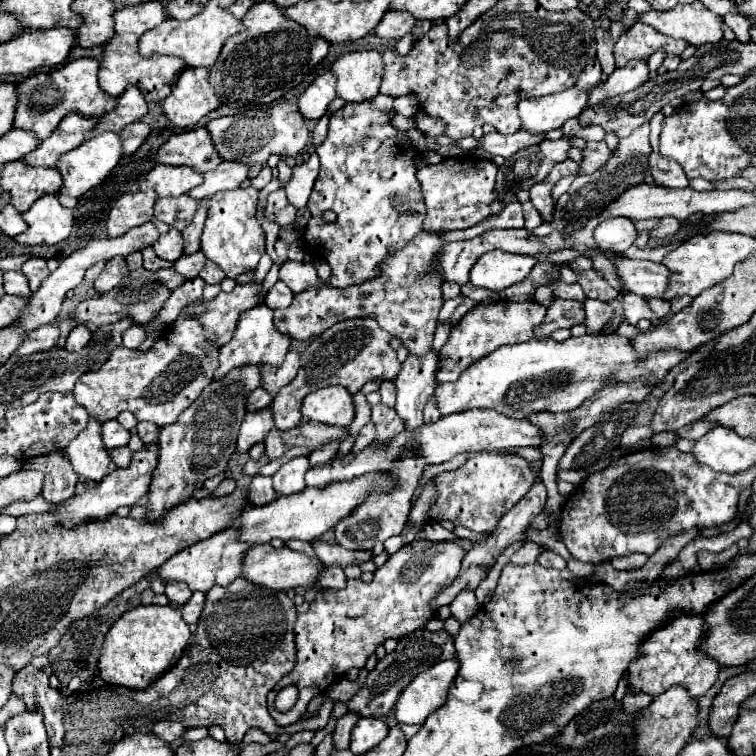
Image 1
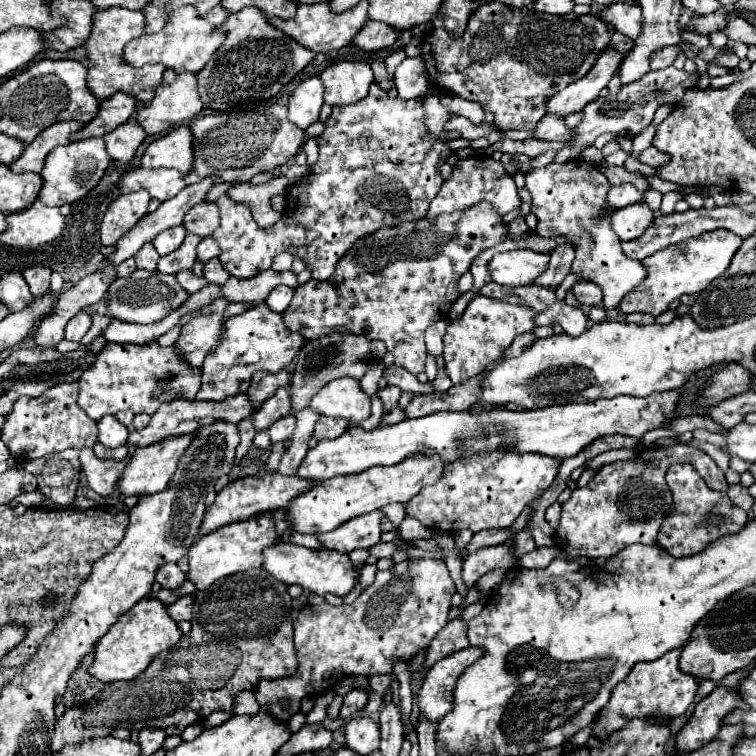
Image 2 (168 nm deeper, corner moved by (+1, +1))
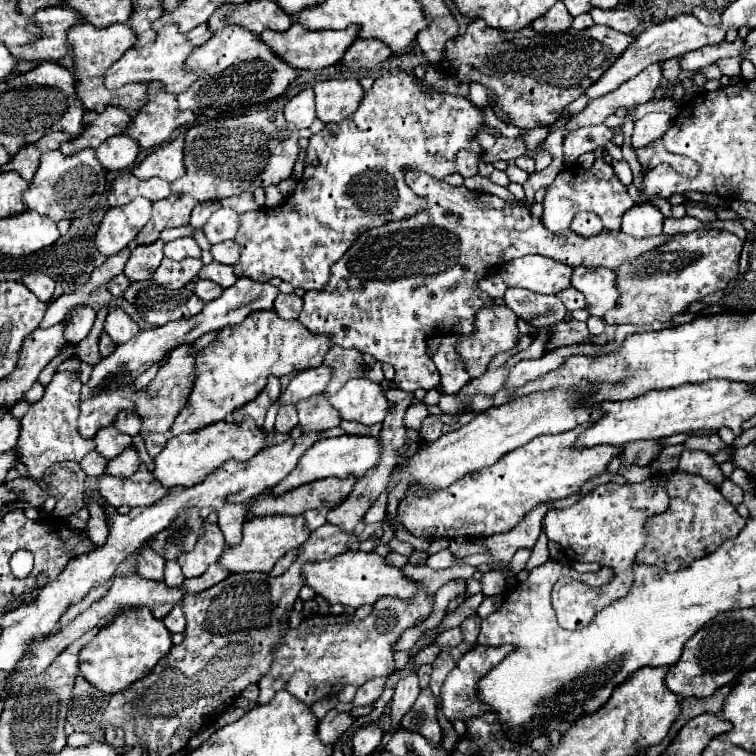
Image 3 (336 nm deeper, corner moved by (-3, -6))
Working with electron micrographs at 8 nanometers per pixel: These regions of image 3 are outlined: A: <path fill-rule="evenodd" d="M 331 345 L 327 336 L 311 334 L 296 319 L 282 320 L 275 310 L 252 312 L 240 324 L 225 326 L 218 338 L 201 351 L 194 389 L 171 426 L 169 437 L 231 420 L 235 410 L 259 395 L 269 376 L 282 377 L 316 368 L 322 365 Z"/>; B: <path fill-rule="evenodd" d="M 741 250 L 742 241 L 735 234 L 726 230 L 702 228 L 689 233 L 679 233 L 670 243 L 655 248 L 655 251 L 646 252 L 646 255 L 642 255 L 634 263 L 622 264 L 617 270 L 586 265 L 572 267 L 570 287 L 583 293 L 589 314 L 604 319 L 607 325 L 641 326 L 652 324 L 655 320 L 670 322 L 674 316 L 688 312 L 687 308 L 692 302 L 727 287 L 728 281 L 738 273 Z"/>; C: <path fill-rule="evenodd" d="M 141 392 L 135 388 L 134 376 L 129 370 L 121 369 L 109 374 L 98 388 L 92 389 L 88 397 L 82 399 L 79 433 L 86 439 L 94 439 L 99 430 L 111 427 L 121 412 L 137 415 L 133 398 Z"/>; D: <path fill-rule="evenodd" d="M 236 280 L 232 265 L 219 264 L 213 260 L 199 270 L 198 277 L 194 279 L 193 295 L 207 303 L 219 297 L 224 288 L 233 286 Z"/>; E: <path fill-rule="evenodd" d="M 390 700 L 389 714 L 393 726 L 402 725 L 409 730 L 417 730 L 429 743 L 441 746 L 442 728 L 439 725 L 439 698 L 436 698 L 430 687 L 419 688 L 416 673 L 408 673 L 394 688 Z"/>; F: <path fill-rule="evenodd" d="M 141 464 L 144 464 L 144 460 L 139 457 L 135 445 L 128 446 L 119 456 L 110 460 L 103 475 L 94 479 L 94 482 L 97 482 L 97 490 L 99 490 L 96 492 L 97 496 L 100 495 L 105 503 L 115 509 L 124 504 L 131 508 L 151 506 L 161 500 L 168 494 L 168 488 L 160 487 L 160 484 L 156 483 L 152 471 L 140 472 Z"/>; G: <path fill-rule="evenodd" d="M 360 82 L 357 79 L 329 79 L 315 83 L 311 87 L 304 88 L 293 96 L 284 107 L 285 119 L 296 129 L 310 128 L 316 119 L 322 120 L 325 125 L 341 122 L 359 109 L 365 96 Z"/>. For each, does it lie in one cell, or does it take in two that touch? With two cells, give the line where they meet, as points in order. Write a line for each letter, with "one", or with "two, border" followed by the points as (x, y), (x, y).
A: one
B: two, border (615, 270), (619, 294), (617, 302), (603, 318)
C: one
D: two, border (197, 277), (214, 281), (223, 288)
E: two, border (421, 689), (413, 706), (401, 719), (402, 724)
F: two, border (138, 471), (127, 477), (105, 473)
G: two, border (312, 86), (314, 102), (317, 118)

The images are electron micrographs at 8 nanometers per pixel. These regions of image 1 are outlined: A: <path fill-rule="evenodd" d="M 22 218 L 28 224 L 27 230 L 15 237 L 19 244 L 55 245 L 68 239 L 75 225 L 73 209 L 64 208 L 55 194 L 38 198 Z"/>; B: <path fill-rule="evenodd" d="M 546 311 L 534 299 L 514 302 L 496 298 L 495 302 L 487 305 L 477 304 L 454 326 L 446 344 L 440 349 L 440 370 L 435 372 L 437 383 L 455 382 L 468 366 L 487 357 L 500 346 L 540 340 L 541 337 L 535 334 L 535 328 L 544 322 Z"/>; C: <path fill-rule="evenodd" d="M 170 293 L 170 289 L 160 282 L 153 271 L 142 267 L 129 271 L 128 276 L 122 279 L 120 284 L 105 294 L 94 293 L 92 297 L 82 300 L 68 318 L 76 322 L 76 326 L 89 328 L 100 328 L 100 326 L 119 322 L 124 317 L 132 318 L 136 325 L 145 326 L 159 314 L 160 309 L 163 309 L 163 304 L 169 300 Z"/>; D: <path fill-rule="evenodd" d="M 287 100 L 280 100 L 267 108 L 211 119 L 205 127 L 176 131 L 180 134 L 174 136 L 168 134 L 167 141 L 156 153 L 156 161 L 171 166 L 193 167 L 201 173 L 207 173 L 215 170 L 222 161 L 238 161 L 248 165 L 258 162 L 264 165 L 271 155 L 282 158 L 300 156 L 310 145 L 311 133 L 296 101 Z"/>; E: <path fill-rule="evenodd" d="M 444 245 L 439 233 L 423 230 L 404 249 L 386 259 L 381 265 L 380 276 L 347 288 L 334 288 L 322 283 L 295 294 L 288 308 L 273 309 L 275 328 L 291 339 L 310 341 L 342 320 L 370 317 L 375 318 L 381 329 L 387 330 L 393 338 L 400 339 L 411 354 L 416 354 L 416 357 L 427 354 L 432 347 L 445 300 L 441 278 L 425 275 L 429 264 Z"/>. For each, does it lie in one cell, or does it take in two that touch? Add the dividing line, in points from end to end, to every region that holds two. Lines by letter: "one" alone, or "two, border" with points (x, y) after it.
A: one
B: one
C: one
D: two, border (205, 126), (216, 152), (223, 160)
E: one

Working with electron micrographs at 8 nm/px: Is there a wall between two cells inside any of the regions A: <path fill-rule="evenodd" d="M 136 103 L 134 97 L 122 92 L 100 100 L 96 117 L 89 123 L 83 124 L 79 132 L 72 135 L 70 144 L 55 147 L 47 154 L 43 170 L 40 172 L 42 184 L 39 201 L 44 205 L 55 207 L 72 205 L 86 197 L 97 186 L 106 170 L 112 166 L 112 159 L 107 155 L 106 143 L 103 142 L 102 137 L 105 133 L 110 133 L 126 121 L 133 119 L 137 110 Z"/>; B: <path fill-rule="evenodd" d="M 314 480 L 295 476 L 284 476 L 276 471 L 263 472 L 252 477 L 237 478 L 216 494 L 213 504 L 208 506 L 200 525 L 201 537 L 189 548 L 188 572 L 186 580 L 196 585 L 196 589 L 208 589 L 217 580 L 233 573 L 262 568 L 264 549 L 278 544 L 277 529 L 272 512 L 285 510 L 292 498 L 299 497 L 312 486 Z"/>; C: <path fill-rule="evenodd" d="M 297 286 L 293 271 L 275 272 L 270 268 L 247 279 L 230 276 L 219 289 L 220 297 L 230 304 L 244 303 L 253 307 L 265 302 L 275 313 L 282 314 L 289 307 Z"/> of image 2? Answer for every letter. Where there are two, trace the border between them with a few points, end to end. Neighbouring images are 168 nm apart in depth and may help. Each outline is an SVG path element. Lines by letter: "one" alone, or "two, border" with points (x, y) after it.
A: two, border (101, 138), (95, 136), (70, 142)
B: two, border (271, 512), (256, 512), (242, 520), (231, 522), (201, 536)
C: two, border (293, 288), (286, 284), (278, 284), (266, 296), (265, 301)

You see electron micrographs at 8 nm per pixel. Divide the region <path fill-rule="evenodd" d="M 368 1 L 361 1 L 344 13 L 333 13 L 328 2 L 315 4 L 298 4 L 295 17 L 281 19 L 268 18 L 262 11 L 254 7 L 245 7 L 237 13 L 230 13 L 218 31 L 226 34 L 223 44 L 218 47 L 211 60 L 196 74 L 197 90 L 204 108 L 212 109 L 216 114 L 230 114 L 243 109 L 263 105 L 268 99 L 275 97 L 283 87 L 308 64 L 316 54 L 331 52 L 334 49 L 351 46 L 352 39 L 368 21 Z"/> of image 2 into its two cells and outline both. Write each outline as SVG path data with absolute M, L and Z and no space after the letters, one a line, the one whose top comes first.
M361 1L355 7L345 10L344 13L333 13L329 9L328 2L311 5L298 4L295 17L286 20L273 17L268 18L268 20L272 27L283 31L285 35L291 37L293 41L299 43L305 49L310 49L316 54L325 54L334 49L339 50L351 46L353 37L368 21L368 8L368 1Z
M254 7L230 13L217 30L226 34L225 40L207 65L196 74L199 98L204 108L208 107L216 114L240 112L265 104L316 56L280 29L272 27L268 17Z

